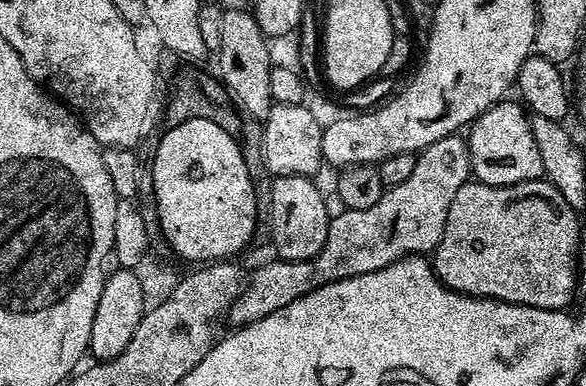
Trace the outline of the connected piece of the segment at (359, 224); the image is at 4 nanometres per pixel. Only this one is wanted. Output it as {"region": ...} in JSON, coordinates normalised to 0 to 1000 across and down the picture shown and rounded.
{"region":[[[787,347],[758,352],[741,373],[720,383],[708,440],[681,482],[657,490],[657,500],[631,534],[628,544],[577,547],[563,567],[558,627],[551,627],[551,648],[529,674],[461,671],[445,694],[430,697],[425,738],[416,738],[408,775],[401,780],[387,811],[387,829],[398,845],[427,839],[442,824],[456,824],[456,813],[469,813],[469,803],[483,803],[483,793],[497,793],[503,772],[517,772],[517,762],[531,762],[531,751],[544,751],[544,741],[558,741],[573,725],[599,720],[613,710],[626,710],[640,699],[654,699],[654,689],[667,689],[667,679],[684,674],[691,663],[725,663],[737,655],[747,627],[756,617],[756,596],[763,575],[763,544],[770,544],[770,523],[776,523],[776,503],[783,503],[783,482],[802,474],[804,438],[800,430],[800,378],[795,355]]]}

